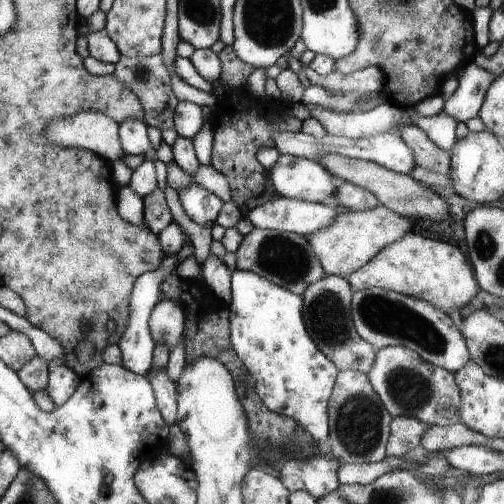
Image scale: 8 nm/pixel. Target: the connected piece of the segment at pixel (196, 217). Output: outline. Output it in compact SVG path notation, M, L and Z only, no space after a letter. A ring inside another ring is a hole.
M192 183L190 186L180 189L179 199L186 214L195 223L210 225L211 228L224 203L216 194L206 190L198 183Z

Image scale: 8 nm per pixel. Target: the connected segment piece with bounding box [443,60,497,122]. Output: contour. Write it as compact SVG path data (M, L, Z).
M473 60L456 70L454 74L459 80L458 88L445 101L443 111L456 118L458 122L466 122L479 114L486 91L497 76L481 69Z

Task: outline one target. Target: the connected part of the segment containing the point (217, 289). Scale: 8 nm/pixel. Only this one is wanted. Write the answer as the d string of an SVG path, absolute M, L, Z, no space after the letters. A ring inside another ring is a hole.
M213 253L207 256L201 266L203 284L207 286L221 301L230 306L231 304L231 270L225 262Z

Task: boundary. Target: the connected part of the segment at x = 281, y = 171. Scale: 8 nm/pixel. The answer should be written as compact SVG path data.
M281 154L267 174L280 196L320 203L334 196L345 180L328 172L318 161Z

